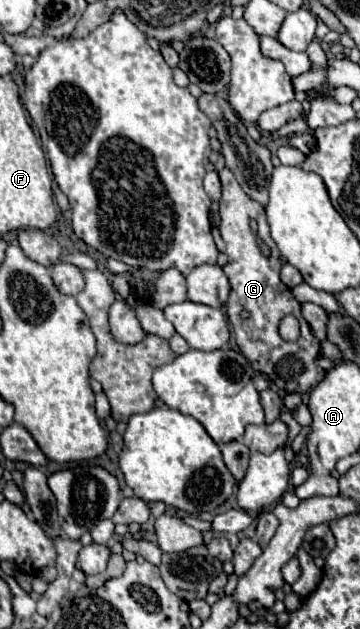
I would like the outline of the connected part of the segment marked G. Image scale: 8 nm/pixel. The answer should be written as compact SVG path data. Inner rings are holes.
M230 169L218 171L222 181L222 199L220 199L220 233L226 243L226 255L230 261L224 267L224 273L230 281L230 297L226 301L226 313L234 329L234 339L240 347L240 351L246 355L246 359L252 363L252 367L266 375L278 389L286 393L298 393L308 395L312 387L316 387L322 381L322 375L326 371L316 365L316 359L322 357L320 353L320 341L310 333L308 337L308 323L300 313L300 303L294 299L292 291L280 281L280 267L282 267L282 255L276 247L276 243L270 237L270 229L266 223L264 207L258 201L252 201L236 181L234 173ZM250 219L258 223L258 235L266 245L272 249L272 257L266 259L258 245L256 237L250 227ZM282 283L282 291L280 291ZM242 311L248 311L248 317L242 317ZM294 315L300 321L300 337L298 341L284 341L278 333L278 325L282 317Z

